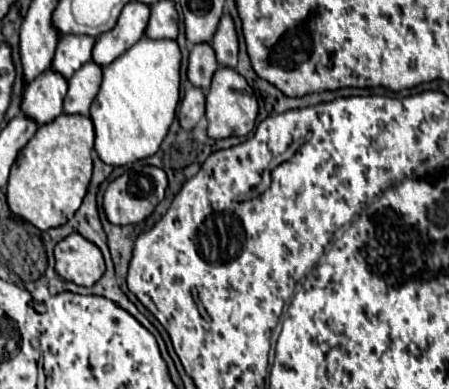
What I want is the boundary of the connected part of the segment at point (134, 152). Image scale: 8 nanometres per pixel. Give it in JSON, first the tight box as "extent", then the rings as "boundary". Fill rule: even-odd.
{"extent":[91,37,181,165],"boundary":[[[141,37],[125,55],[103,67],[103,83],[91,105],[95,151],[109,165],[127,165],[157,153],[179,103],[181,49],[173,39]]]}

